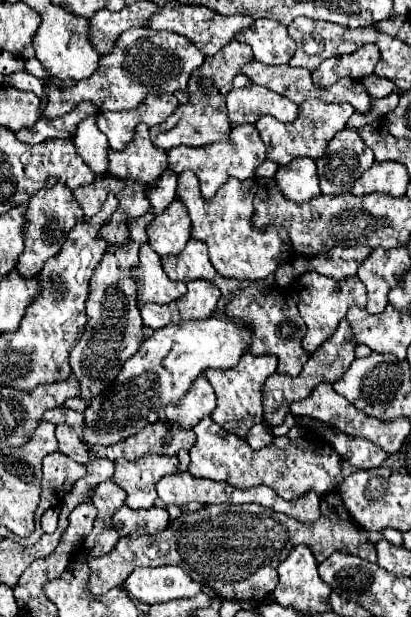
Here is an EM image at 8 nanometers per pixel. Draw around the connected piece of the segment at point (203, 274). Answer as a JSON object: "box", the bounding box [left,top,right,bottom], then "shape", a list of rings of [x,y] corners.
{"box":[163,239,239,297],"shape":[[[189,239],[187,247],[175,257],[163,257],[163,269],[167,273],[167,277],[171,281],[183,281],[183,283],[189,283],[193,279],[205,279],[209,283],[213,283],[215,287],[219,287],[219,291],[227,297],[231,295],[237,287],[239,287],[239,281],[237,279],[227,279],[227,277],[221,277],[209,257],[207,257],[207,245],[201,243],[201,241],[195,241],[195,239]]]}

